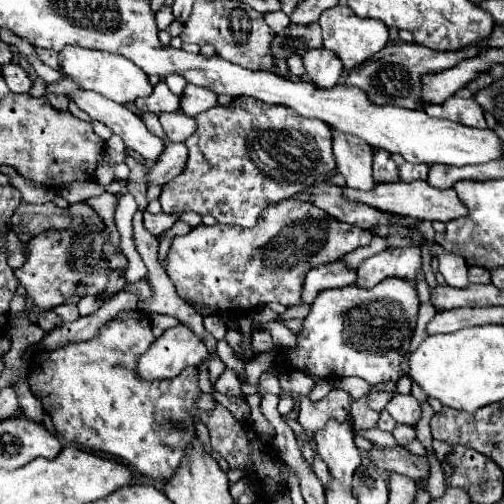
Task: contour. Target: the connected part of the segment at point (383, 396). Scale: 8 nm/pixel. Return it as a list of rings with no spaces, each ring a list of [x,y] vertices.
[[[377,391],[377,393],[367,395],[367,405],[375,411],[383,411],[387,401],[389,401],[389,393],[385,393],[385,391]]]

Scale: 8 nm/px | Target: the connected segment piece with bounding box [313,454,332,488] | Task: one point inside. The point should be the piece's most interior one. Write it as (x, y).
(320, 469)

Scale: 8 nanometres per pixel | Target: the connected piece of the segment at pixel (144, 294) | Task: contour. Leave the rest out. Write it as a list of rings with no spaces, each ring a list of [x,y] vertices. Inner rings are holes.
[[[139,279],[135,283],[127,283],[123,291],[129,291],[129,293],[137,295],[139,301],[145,301],[145,299],[151,299],[153,297],[153,289],[151,289],[149,279]]]

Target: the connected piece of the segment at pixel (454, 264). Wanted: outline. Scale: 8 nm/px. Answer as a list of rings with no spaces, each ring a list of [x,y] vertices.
[[[433,245],[431,253],[439,257],[439,271],[443,273],[447,285],[453,285],[453,287],[459,287],[459,289],[469,285],[465,259],[461,259],[459,255],[449,255],[449,251],[445,251],[439,245]]]

